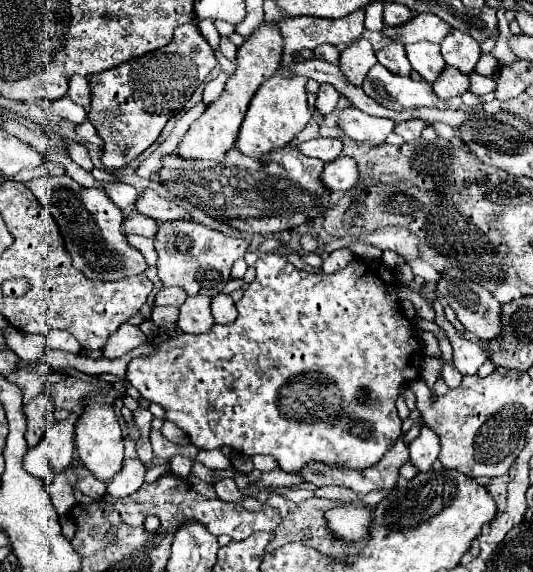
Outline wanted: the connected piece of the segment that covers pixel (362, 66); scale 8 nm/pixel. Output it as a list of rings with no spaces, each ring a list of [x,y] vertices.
[[[358,38],[354,44],[348,44],[342,50],[342,58],[340,58],[340,68],[342,72],[348,76],[350,84],[354,86],[362,86],[368,70],[376,64],[376,54],[372,50],[370,40],[366,38]]]

